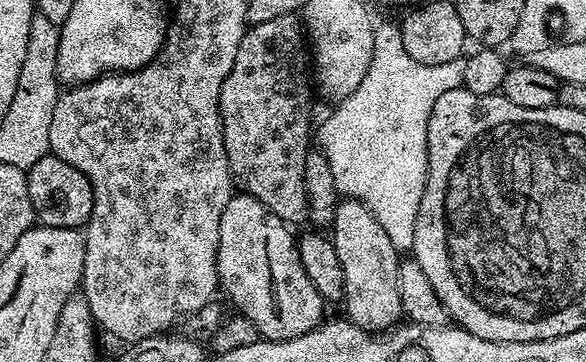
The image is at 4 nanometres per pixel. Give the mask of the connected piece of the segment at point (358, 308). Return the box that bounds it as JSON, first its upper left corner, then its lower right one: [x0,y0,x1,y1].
[330,199,402,333]

